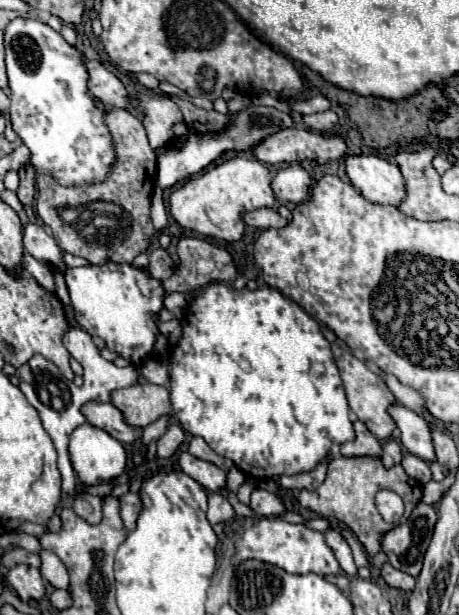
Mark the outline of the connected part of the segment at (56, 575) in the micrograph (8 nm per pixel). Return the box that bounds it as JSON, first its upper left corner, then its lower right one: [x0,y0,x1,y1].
[42,551,68,589]

